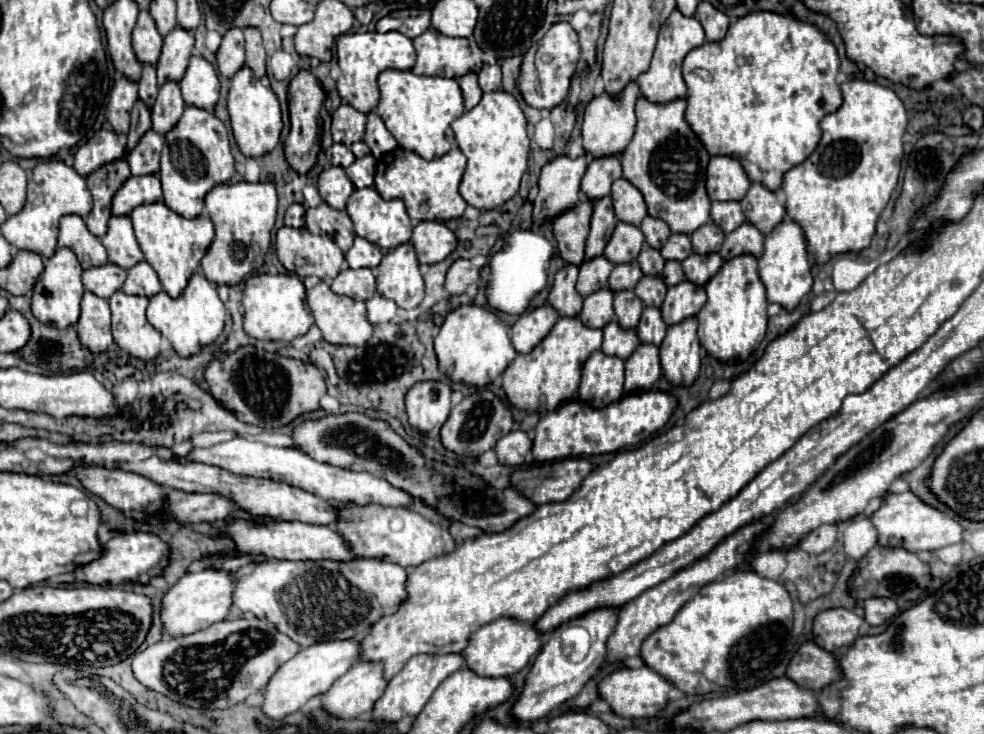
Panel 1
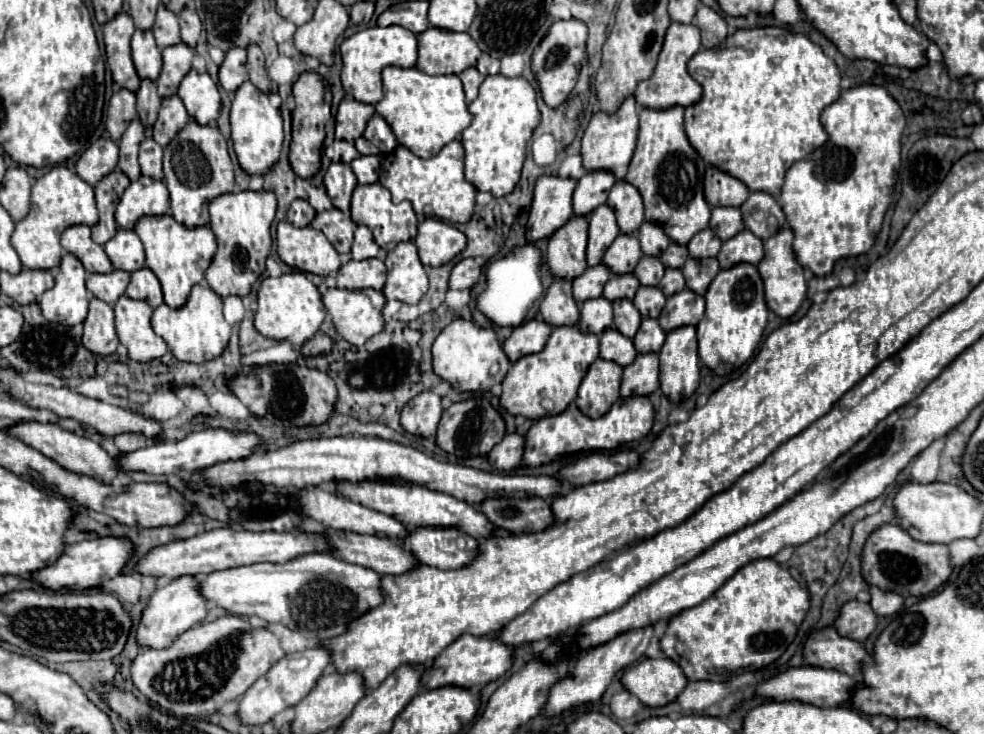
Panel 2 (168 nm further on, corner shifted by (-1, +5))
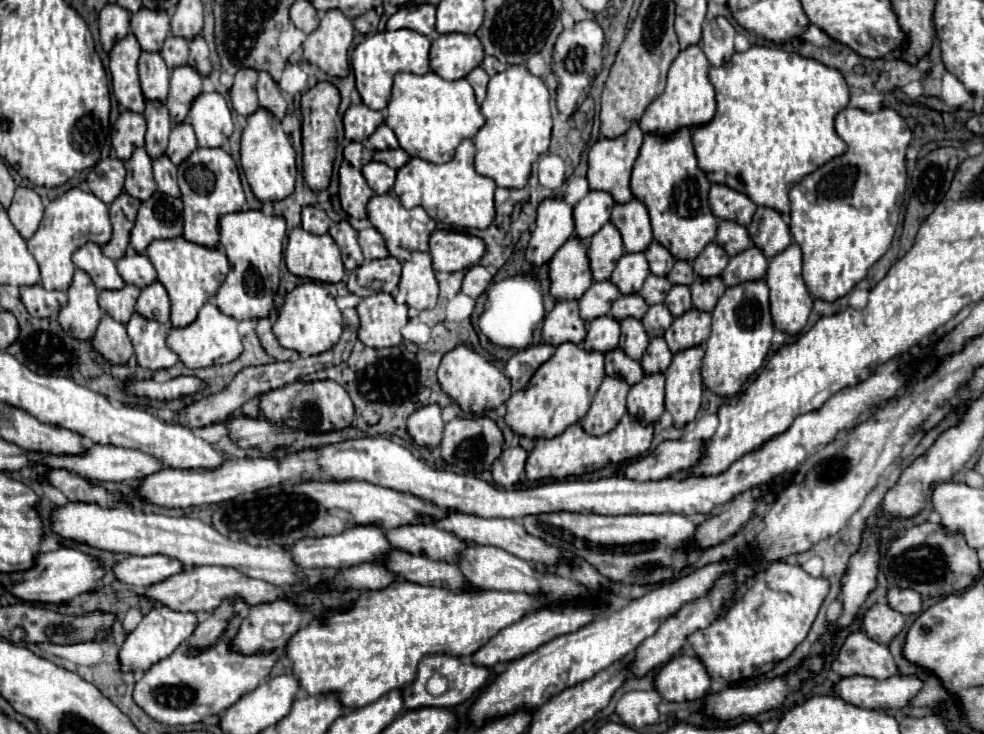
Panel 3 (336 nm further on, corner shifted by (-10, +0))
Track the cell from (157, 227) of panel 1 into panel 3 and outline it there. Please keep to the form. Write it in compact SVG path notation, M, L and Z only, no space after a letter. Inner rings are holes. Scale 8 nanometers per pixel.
M176 236L170 240L152 240L146 254L158 272L158 280L168 290L172 302L172 326L188 326L196 318L202 304L216 294L216 288L220 286L230 268L222 248L200 246L188 242L184 236Z

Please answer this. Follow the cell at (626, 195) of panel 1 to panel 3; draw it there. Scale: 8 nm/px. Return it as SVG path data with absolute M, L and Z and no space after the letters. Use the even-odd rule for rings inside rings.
M632 198L626 204L616 204L610 220L620 230L626 252L644 252L652 242L650 216L638 198Z

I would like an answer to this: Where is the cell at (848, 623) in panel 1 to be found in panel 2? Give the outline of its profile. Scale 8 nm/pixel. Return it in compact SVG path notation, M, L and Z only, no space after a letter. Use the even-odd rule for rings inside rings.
M849 601L841 607L841 613L835 621L837 631L843 637L855 639L855 641L865 641L877 625L877 615L871 609L869 603L861 603L861 601Z

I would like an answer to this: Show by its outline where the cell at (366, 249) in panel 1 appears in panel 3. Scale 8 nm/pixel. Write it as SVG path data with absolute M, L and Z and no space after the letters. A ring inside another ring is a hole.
M366 228L360 232L360 248L362 248L366 262L388 256L384 238L380 236L380 232L376 232L376 228Z

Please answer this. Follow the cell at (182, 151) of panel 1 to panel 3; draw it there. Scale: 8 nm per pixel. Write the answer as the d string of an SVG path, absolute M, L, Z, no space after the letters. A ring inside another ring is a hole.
M196 148L178 168L178 186L184 202L184 238L204 246L218 246L218 220L244 206L244 190L234 158L222 148Z

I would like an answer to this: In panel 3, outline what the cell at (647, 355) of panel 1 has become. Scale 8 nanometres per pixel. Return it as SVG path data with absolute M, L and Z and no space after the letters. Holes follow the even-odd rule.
M646 374L638 384L630 386L628 412L642 424L654 424L664 412L664 374Z

